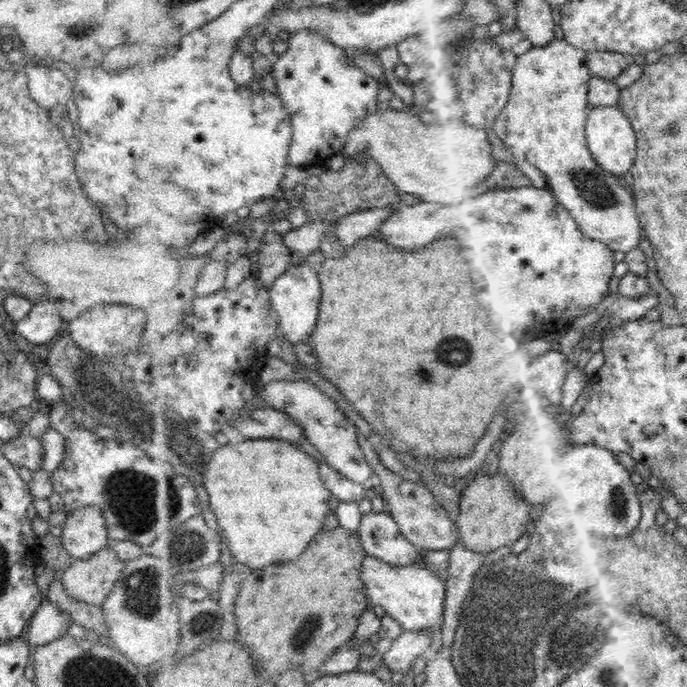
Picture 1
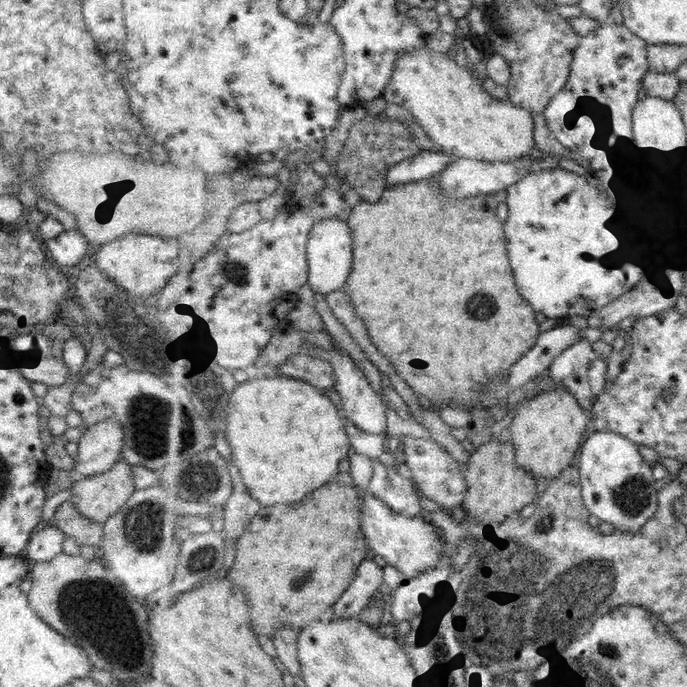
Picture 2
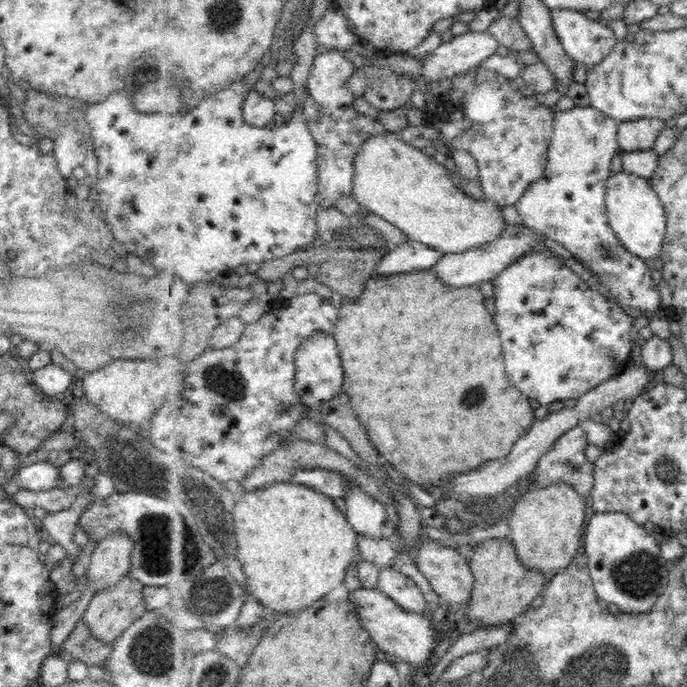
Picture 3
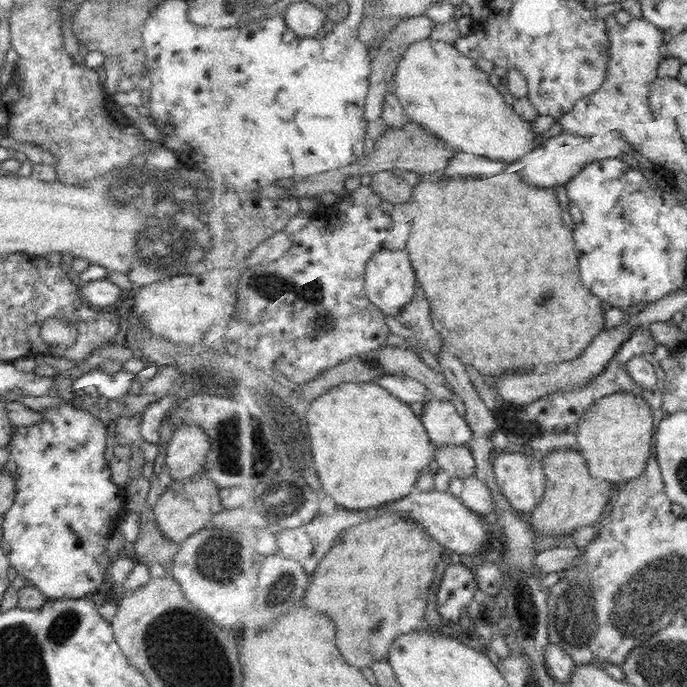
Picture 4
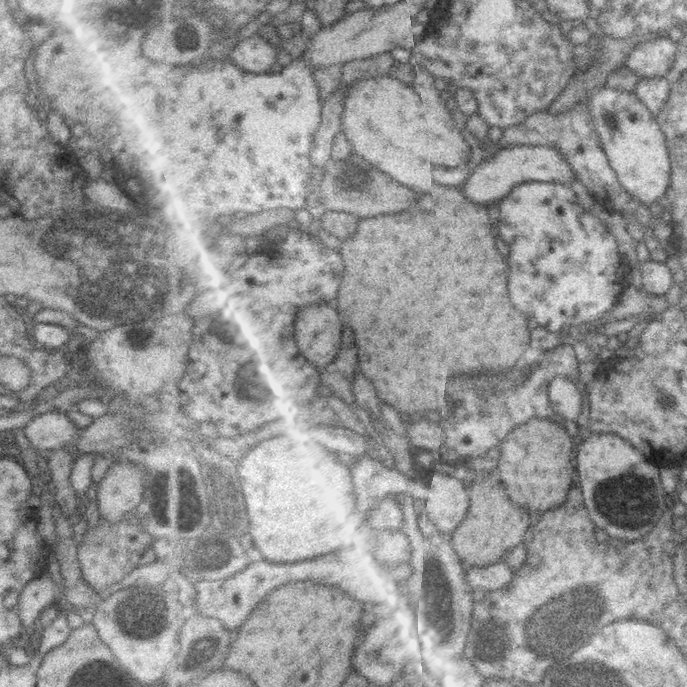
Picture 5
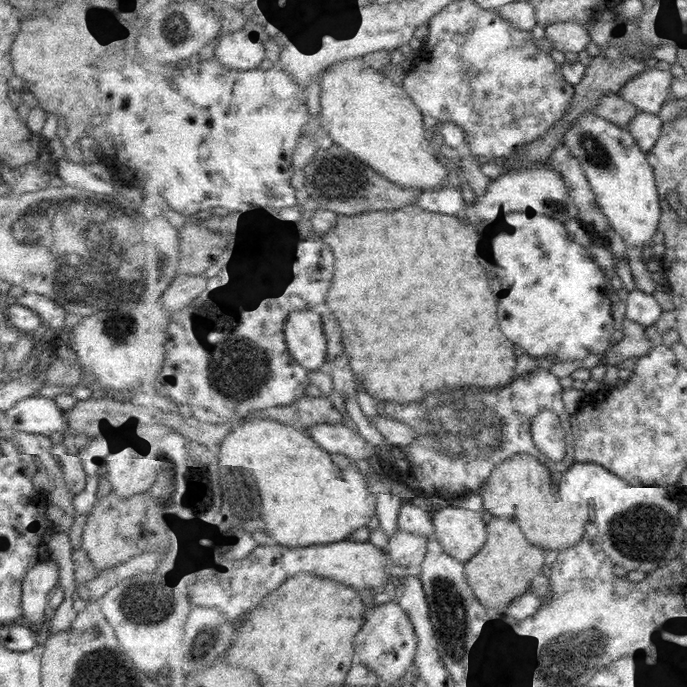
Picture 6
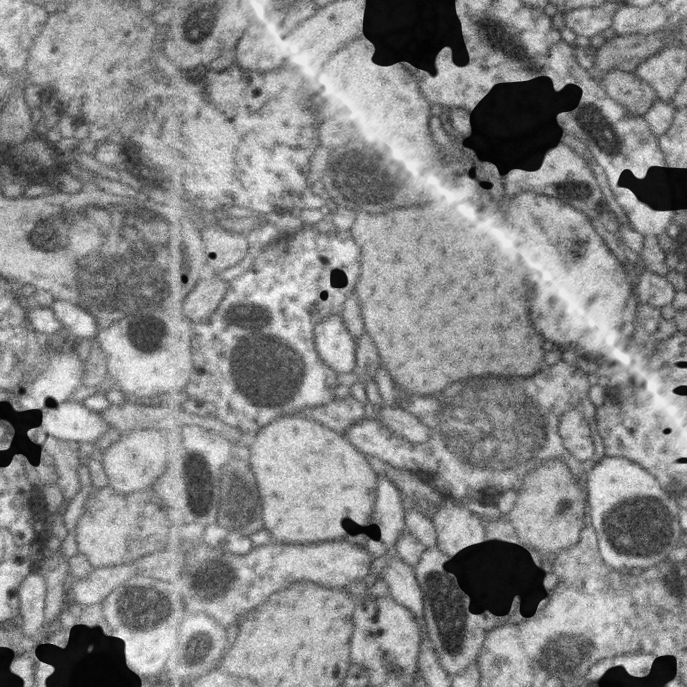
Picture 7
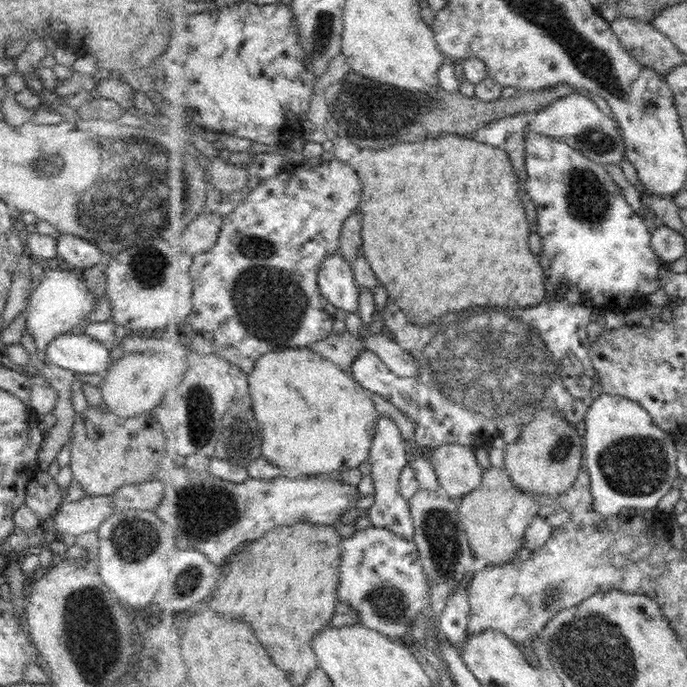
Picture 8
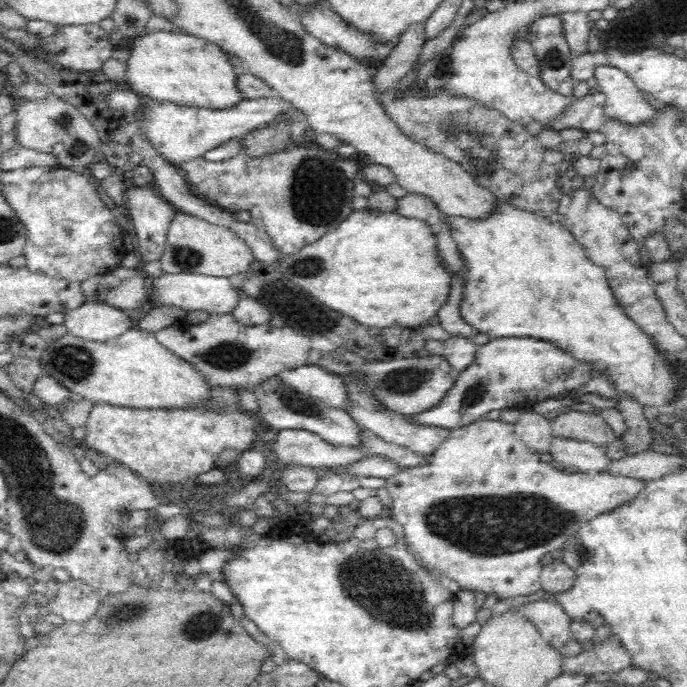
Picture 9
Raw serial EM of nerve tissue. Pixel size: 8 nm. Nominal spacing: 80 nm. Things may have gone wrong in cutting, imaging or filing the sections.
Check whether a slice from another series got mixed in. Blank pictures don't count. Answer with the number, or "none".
9

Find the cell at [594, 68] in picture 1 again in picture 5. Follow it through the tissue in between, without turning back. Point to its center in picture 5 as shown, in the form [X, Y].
[655, 58]

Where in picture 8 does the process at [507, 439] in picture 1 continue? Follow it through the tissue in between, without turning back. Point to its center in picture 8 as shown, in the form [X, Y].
[547, 460]

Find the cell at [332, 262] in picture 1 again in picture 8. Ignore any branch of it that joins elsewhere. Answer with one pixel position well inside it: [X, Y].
[444, 226]

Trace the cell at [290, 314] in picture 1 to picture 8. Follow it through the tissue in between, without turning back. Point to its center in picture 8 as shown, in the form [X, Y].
[337, 281]

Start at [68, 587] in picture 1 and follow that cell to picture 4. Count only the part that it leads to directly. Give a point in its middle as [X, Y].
[186, 507]

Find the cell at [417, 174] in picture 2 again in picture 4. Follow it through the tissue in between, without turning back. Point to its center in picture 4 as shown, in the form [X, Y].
[463, 164]

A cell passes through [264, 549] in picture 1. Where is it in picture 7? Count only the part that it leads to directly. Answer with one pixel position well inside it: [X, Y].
[317, 488]

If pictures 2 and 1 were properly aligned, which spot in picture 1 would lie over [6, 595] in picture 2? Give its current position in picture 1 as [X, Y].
[10, 680]

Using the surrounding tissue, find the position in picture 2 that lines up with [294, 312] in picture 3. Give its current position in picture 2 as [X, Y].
[312, 205]

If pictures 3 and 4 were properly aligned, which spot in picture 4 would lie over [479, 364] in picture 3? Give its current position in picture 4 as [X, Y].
[548, 266]

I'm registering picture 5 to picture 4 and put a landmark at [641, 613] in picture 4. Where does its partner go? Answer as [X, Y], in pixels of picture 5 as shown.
[557, 635]

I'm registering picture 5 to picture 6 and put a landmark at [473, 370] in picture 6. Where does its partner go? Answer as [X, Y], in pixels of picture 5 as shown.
[489, 339]

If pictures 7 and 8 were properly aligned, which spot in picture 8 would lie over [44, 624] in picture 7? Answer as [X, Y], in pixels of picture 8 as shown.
[37, 551]

